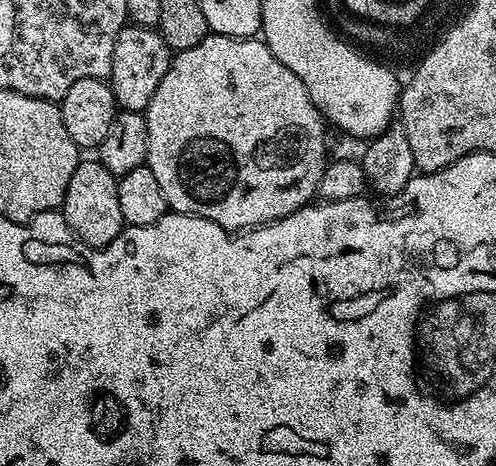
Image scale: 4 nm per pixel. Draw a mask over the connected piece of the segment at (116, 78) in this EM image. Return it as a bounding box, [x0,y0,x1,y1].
[107,25,171,112]

